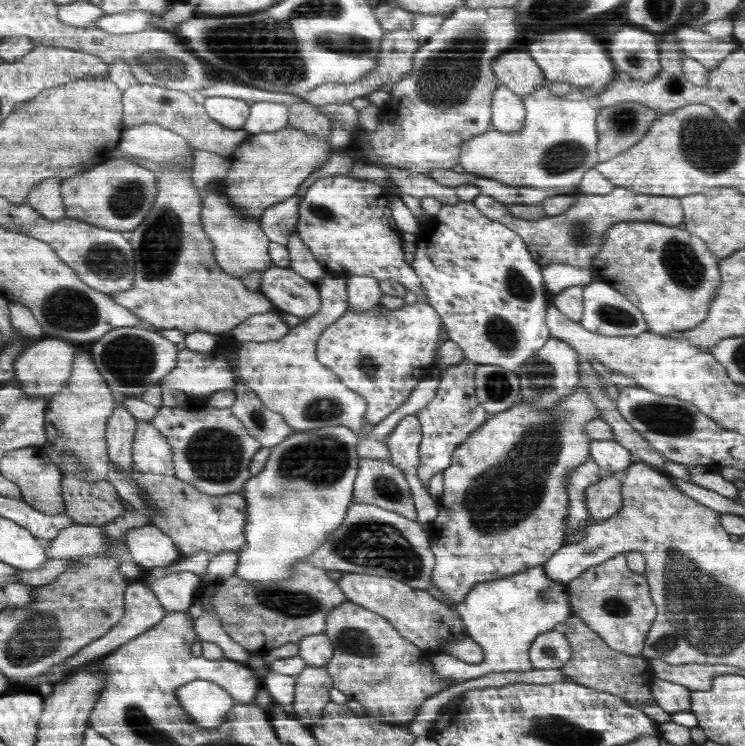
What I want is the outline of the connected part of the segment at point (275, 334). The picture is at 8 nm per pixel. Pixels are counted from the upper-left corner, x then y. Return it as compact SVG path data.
M274 309L259 315L252 315L239 327L232 328L228 333L222 334L220 340L234 338L240 342L268 342L283 338L291 327L280 317L278 310Z

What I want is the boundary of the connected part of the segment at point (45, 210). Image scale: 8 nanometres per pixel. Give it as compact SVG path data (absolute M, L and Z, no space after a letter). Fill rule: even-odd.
M48 178L40 182L29 197L29 204L52 221L69 218L65 199L62 196L62 178Z

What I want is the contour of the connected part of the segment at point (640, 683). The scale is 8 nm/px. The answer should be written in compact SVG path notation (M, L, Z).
M576 614L568 617L559 628L571 642L573 649L570 662L559 670L566 681L594 688L601 692L614 693L615 696L622 697L629 705L642 710L646 716L661 725L672 722L671 714L660 708L654 693L651 692L651 685L656 677L648 658L641 654L630 656L628 653L616 651L607 644L607 641L599 633L588 627L582 617L578 617Z

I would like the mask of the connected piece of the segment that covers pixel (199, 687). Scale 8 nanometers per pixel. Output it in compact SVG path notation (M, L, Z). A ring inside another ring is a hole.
M200 680L186 684L178 691L181 708L198 727L214 728L223 724L238 702L214 682Z

